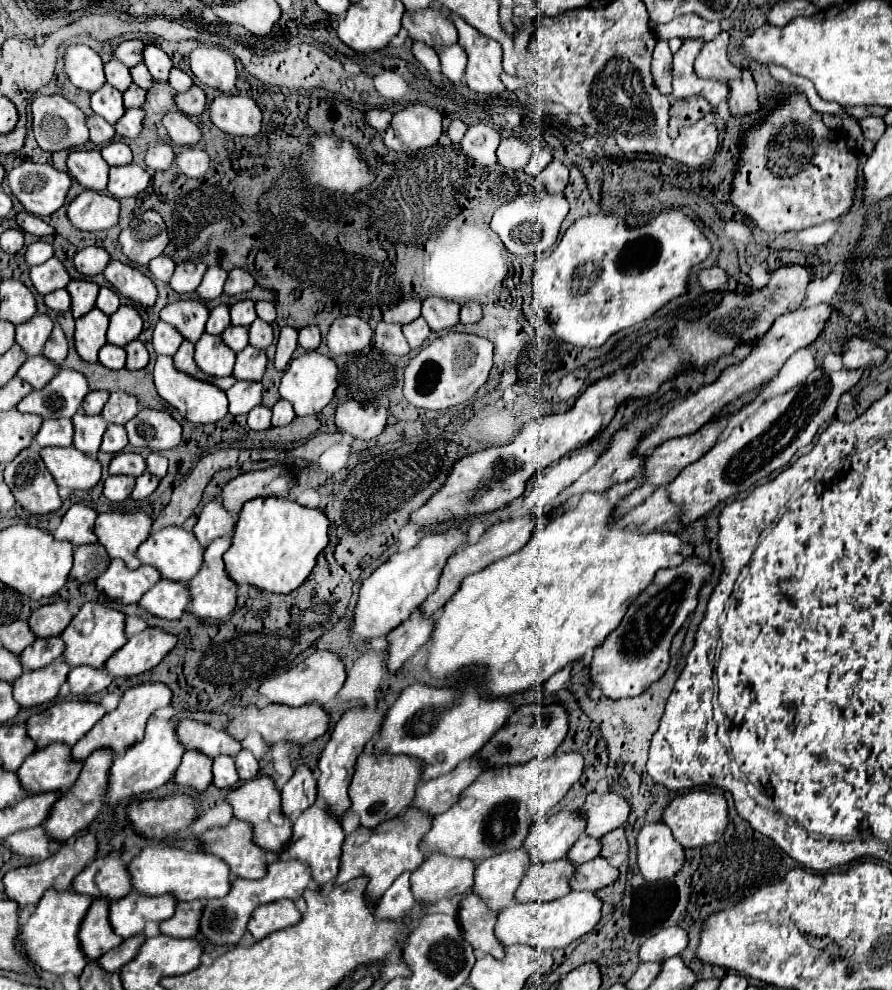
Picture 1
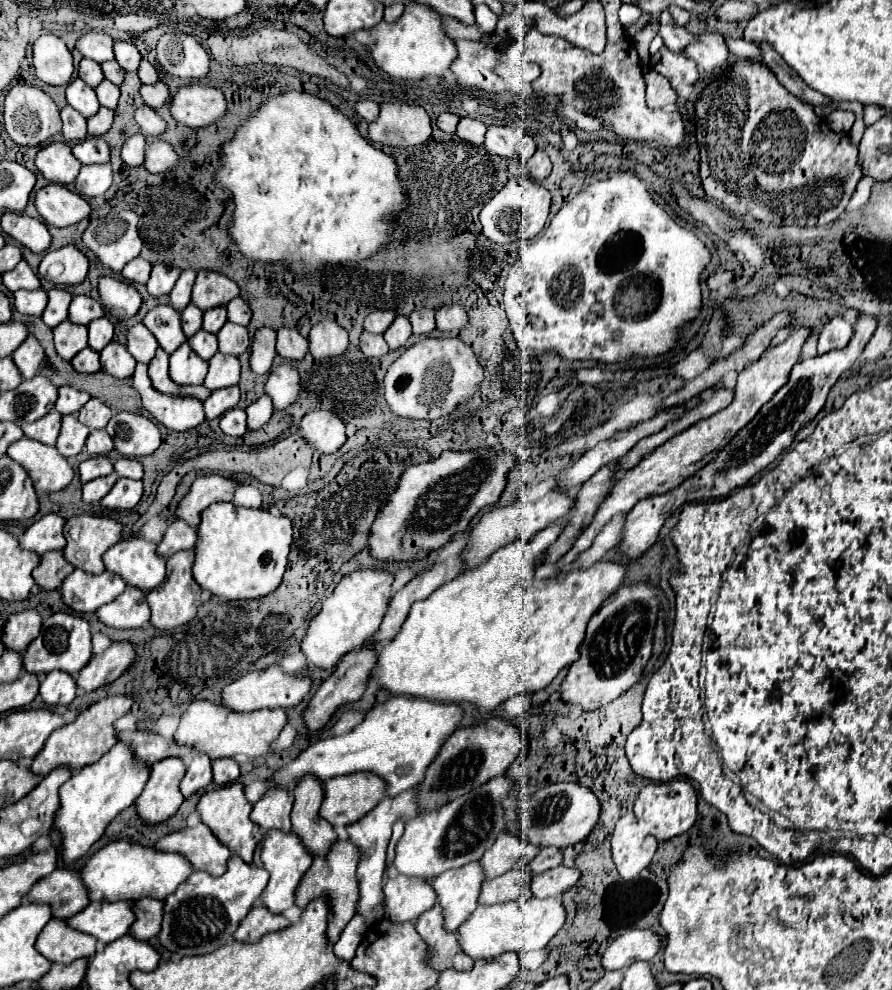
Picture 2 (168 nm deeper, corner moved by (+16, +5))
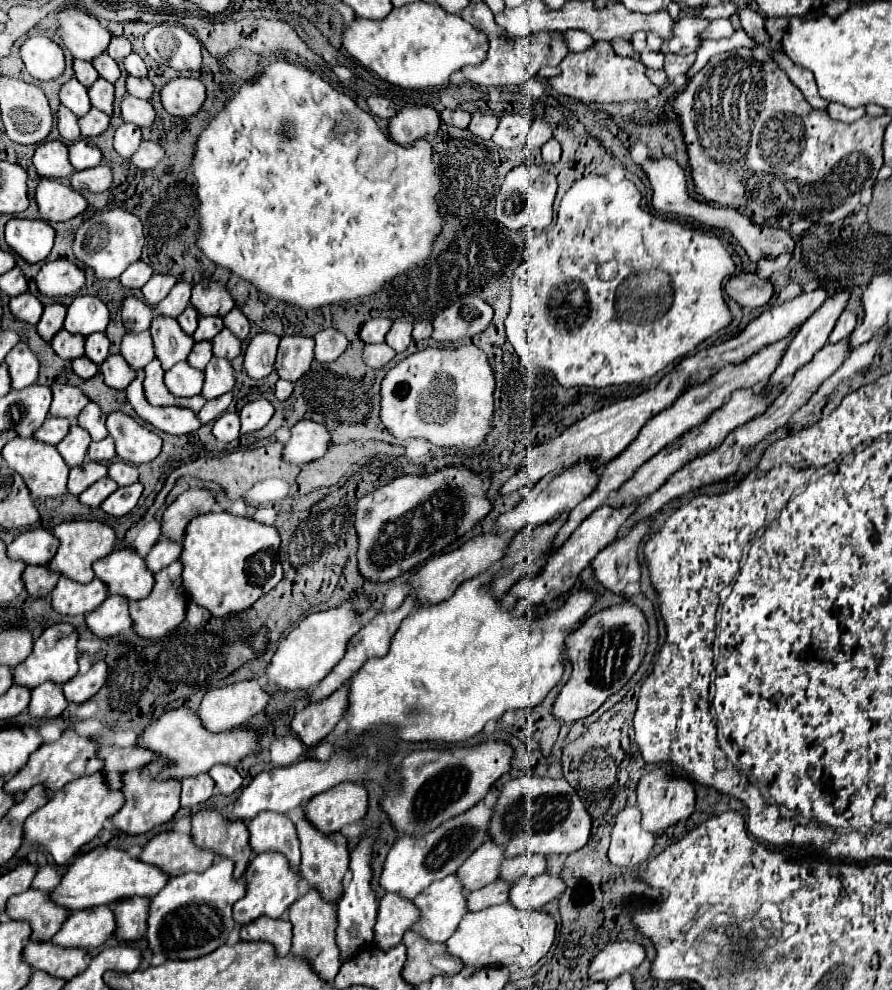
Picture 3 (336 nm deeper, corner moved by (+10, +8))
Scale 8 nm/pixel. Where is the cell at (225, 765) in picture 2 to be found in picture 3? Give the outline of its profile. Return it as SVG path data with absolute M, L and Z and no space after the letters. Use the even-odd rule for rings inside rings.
M214 765L208 773L210 773L210 777L214 779L216 787L218 787L224 795L230 795L232 791L236 791L236 789L242 785L242 777L240 777L240 773L236 771L236 767L232 767L232 765Z

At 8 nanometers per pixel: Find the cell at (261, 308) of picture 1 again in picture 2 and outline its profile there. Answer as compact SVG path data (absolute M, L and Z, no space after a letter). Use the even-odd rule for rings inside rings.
M242 298L232 300L232 304L226 306L226 312L228 312L228 322L232 322L232 324L240 324L240 326L248 326L250 316L252 316L248 304L246 304Z

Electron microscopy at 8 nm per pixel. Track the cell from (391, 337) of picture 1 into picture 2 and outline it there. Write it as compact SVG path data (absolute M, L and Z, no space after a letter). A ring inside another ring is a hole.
M362 332L360 350L362 350L364 358L382 358L384 354L388 354L388 344L380 334Z

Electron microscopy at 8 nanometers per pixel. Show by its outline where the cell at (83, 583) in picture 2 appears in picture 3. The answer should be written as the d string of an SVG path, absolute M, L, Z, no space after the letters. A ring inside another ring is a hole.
M60 577L52 591L52 607L66 615L86 615L102 605L106 597L106 585L98 579L82 585L78 581L70 581L68 577Z

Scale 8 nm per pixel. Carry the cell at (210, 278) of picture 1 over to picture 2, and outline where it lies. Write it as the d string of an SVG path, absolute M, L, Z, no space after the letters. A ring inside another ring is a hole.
M184 270L180 274L180 278L176 280L172 292L170 292L170 306L174 310L184 310L186 304L190 302L190 292L192 292L192 284L194 284L194 278L196 278L196 272L194 270Z

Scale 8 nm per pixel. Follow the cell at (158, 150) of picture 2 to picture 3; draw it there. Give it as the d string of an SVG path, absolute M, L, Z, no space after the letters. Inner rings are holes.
M142 141L140 149L130 157L130 161L138 167L138 169L154 169L160 159L164 157L164 149L162 145L154 143L154 141Z

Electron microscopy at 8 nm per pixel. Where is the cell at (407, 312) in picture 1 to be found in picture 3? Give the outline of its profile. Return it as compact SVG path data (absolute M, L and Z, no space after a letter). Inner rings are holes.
M376 317L376 319L370 319L362 325L362 331L360 331L360 339L364 339L364 343L382 343L386 333L390 331L390 325L394 321L388 319L388 317Z

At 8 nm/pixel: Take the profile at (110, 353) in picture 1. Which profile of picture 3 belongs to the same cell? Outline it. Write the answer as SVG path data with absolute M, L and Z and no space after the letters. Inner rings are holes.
M86 355L84 357L78 357L72 361L72 367L74 367L74 373L82 379L90 379L98 373L98 365L94 365L94 361L90 361Z

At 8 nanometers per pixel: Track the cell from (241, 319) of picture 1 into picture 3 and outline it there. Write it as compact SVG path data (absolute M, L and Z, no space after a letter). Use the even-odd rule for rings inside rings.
M200 317L198 329L192 335L194 341L204 341L204 339L214 339L218 331L224 329L224 321L220 317Z

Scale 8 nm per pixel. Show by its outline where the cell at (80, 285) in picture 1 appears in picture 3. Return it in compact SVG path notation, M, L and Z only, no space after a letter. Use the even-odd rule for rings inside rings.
M50 303L44 307L42 319L38 321L38 333L50 341L60 329L62 329L62 321L66 317L66 307L60 303Z

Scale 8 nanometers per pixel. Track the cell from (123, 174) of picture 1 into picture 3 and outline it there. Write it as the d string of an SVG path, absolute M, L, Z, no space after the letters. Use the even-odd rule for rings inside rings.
M108 165L90 167L84 171L76 171L72 177L72 187L80 193L102 193L112 185L112 169Z

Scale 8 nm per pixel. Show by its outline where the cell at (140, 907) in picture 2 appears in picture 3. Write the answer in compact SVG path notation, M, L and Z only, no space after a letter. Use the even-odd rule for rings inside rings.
M130 897L110 905L116 915L116 935L124 941L138 941L146 935L146 917L150 913L150 899Z

